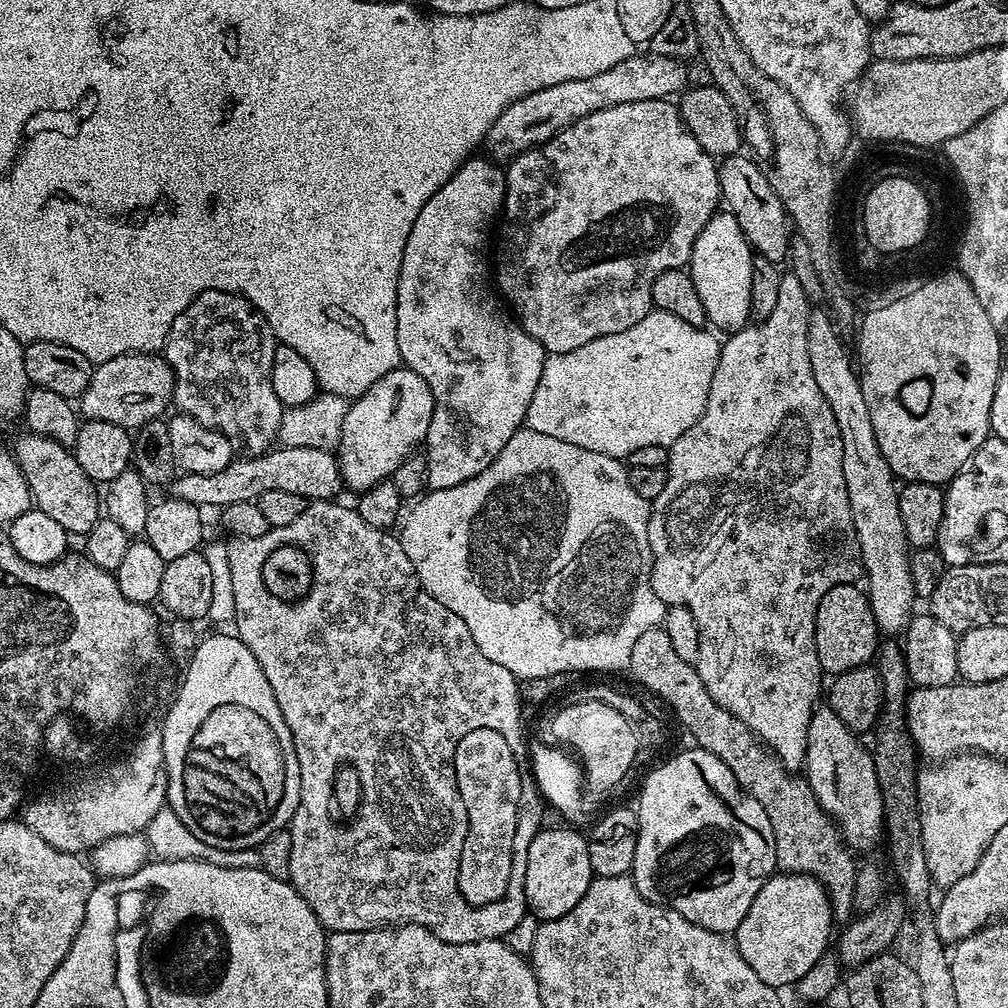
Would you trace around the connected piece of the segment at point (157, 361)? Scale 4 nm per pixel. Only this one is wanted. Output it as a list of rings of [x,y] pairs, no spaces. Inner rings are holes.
[[[131,352],[118,358],[110,358],[110,362],[102,362],[95,365],[90,386],[79,397],[78,412],[84,420],[101,420],[102,422],[114,422],[118,426],[129,430],[139,430],[146,422],[155,420],[165,415],[164,411],[172,404],[172,391],[176,385],[176,379],[168,361],[160,354],[147,352]]]

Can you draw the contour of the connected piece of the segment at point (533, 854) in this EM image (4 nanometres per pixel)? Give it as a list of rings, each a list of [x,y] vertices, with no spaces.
[[[573,828],[539,831],[530,842],[524,875],[524,902],[527,911],[541,922],[557,920],[574,910],[594,879],[585,833],[575,832]]]

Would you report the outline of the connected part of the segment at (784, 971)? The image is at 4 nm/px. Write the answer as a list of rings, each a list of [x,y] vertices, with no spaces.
[[[784,872],[783,874],[773,874],[758,890],[758,898],[754,898],[754,902],[750,902],[750,910],[746,910],[746,918],[742,918],[742,922],[736,927],[734,933],[734,943],[736,948],[742,954],[742,958],[746,962],[746,966],[750,966],[750,970],[754,970],[754,974],[758,974],[758,978],[762,978],[762,982],[766,982],[771,988],[784,990],[784,987],[794,986],[801,977],[805,976],[808,971],[819,960],[825,957],[827,948],[830,948],[830,940],[828,944],[828,935],[832,932],[832,923],[834,917],[832,915],[832,902],[828,898],[828,892],[825,891],[824,885],[819,880],[815,880],[812,876],[806,876],[802,872]]]

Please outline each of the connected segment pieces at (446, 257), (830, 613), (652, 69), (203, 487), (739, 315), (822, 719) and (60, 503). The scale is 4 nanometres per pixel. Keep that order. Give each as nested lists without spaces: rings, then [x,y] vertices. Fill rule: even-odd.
[[[476,154],[464,161],[453,176],[444,183],[418,210],[418,218],[414,218],[414,226],[410,230],[410,238],[406,238],[406,250],[402,254],[402,266],[400,267],[400,277],[398,278],[398,302],[396,303],[396,317],[398,318],[398,350],[403,367],[414,370],[420,374],[422,382],[430,386],[430,394],[434,398],[436,405],[430,418],[430,430],[426,434],[424,444],[426,451],[426,463],[428,466],[427,487],[432,492],[446,490],[450,486],[458,486],[470,478],[480,476],[482,470],[490,466],[502,454],[502,446],[510,442],[510,438],[520,428],[525,427],[528,418],[528,407],[530,398],[534,398],[534,390],[538,390],[538,378],[542,378],[542,370],[546,353],[544,347],[532,338],[528,331],[519,324],[506,311],[497,289],[494,287],[494,276],[490,271],[490,252],[488,256],[488,231],[492,228],[492,219],[501,215],[504,207],[504,178],[505,169],[499,163]]]
[[[856,584],[834,586],[818,602],[816,615],[816,653],[821,669],[825,673],[839,674],[855,668],[862,668],[873,663],[878,652],[878,629],[868,593]]]
[[[633,54],[618,62],[618,66],[610,66],[610,70],[594,74],[594,78],[558,82],[558,86],[546,86],[534,94],[526,94],[526,98],[506,106],[506,110],[498,114],[494,126],[490,126],[486,137],[486,149],[489,152],[487,155],[496,162],[510,162],[515,156],[521,156],[537,144],[544,144],[554,138],[566,126],[581,120],[594,110],[622,106],[626,102],[662,100],[672,98],[672,95],[675,97],[689,87],[688,67],[682,60],[651,54]]]
[[[276,446],[262,456],[233,459],[222,470],[214,474],[194,474],[185,472],[177,475],[170,485],[171,495],[178,500],[185,500],[197,506],[209,504],[212,508],[223,510],[229,504],[238,502],[259,501],[266,490],[287,490],[290,494],[298,494],[306,502],[317,500],[335,501],[340,488],[345,482],[340,477],[340,461],[326,449],[287,448]]]
[[[727,210],[717,211],[704,223],[692,246],[690,275],[694,290],[698,290],[698,298],[702,298],[702,306],[708,315],[707,323],[713,329],[721,328],[724,334],[739,332],[750,323],[750,274],[753,255],[752,245]]]
[[[820,706],[813,711],[808,727],[808,749],[802,765],[806,779],[814,798],[819,802],[825,816],[829,816],[840,833],[841,840],[853,853],[868,852],[875,846],[886,832],[884,815],[884,799],[878,786],[878,778],[874,770],[871,751],[860,745],[861,737],[845,724],[844,720],[832,708]]]
[[[25,431],[16,440],[14,455],[18,466],[23,470],[32,492],[35,507],[42,514],[50,514],[58,526],[70,534],[87,534],[102,516],[102,500],[96,497],[97,485],[78,466],[75,455],[65,445],[58,444],[45,436],[35,436]]]

